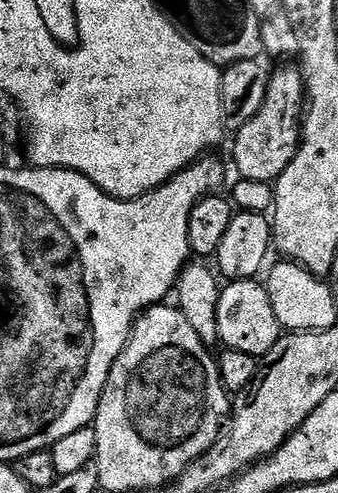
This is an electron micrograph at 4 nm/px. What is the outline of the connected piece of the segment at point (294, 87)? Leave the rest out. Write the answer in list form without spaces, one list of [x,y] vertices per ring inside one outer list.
[[[285,63],[282,69],[272,70],[267,95],[263,99],[263,107],[242,129],[236,130],[233,141],[233,161],[237,164],[238,174],[256,181],[276,182],[283,171],[287,171],[287,163],[295,159],[298,147],[301,146],[301,123],[303,110],[307,104],[305,80],[296,64]]]

